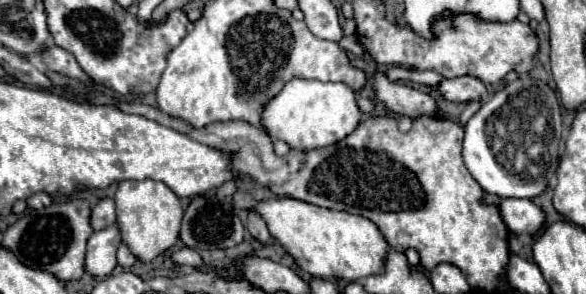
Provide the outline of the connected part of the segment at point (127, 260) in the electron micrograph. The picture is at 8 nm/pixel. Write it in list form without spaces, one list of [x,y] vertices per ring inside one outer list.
[[[120,244],[120,248],[118,248],[118,264],[124,266],[124,268],[130,268],[130,266],[134,266],[134,262],[136,262],[136,256],[128,250],[126,244]]]

